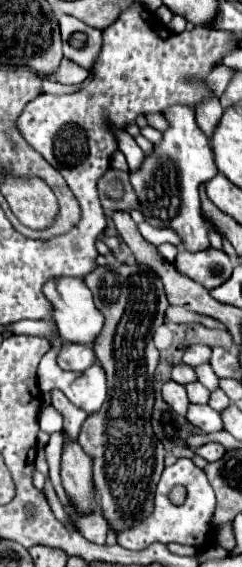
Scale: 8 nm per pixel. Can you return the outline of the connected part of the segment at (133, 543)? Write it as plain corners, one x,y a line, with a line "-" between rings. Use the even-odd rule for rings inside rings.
178,459
174,465
166,467
162,473
162,479
158,483
156,489
156,499
154,499
154,513
144,519
142,523
130,527
128,531
122,531
118,535
118,543
126,549
132,551
140,551
150,547
150,543
182,543
182,545
194,545
194,547
202,547
208,545
208,535
212,529
212,513
214,513
214,491
212,485
208,483
208,477
204,475
204,469
196,467
192,463
192,459
-
182,485
186,489
186,499
182,505
174,505
170,501
170,491

